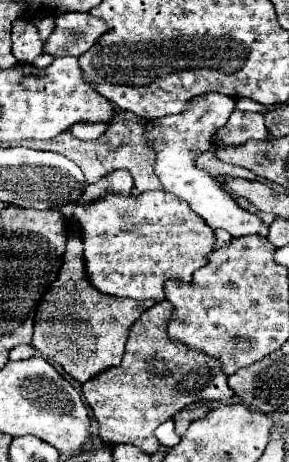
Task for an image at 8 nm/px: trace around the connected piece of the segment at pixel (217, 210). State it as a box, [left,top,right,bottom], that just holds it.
[145,94,269,238]

